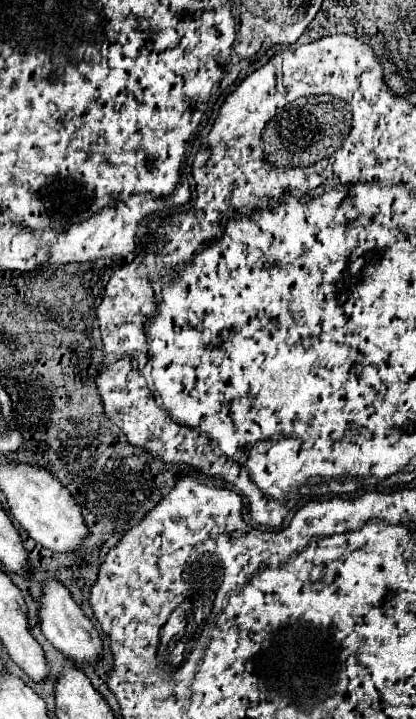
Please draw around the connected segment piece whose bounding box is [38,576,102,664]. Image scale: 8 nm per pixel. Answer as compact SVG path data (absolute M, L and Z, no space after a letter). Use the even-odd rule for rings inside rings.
M48 576L42 582L42 594L40 594L40 610L38 610L38 622L42 628L42 634L46 640L62 650L66 656L70 656L76 664L80 662L96 662L98 654L102 650L100 636L94 628L94 624L82 614L80 606L72 600L70 590L56 578Z

